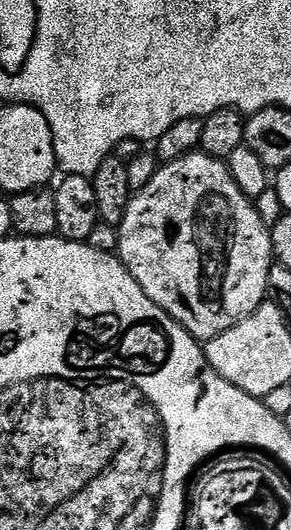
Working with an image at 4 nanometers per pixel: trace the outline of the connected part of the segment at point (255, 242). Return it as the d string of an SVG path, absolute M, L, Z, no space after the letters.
M200 149L192 151L190 155L185 155L182 159L158 166L150 183L130 198L127 213L116 231L117 248L115 251L122 265L131 273L131 277L135 277L135 281L141 286L143 293L147 293L147 297L151 297L151 301L155 301L155 305L159 305L168 313L177 322L177 326L189 332L194 340L208 341L219 337L219 333L227 333L227 329L239 325L247 317L251 317L251 313L255 313L255 309L259 309L259 305L266 302L267 296L270 294L269 274L275 262L271 228L259 217L256 202L248 199L243 193L243 189L239 189L239 185L235 185L235 177L231 177L228 162L211 157Z

